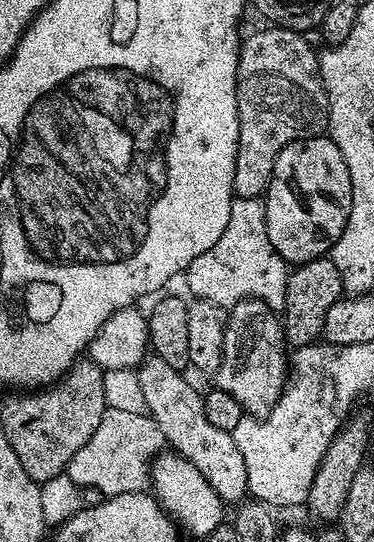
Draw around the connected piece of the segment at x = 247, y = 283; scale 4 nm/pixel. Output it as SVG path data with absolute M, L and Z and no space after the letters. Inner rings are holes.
M233 198L230 219L214 245L191 262L184 273L192 294L199 300L230 309L244 299L262 300L275 311L283 310L288 264L270 245L266 232L265 205L261 198Z

